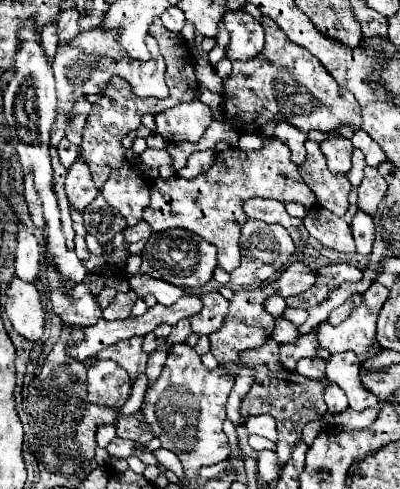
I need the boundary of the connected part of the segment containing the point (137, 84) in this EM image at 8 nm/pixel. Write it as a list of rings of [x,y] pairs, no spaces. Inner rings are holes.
[[[92,29],[88,33],[80,33],[74,41],[70,41],[70,45],[58,45],[58,53],[56,59],[52,63],[54,69],[54,77],[56,77],[56,93],[58,93],[58,119],[54,123],[54,131],[52,131],[52,145],[56,147],[60,143],[60,139],[64,137],[64,125],[68,121],[68,111],[72,109],[72,103],[88,93],[102,93],[102,89],[106,89],[110,77],[120,75],[126,81],[130,81],[134,93],[138,97],[158,97],[164,99],[168,95],[168,85],[164,81],[164,73],[166,73],[166,63],[164,57],[160,55],[158,43],[148,37],[148,49],[150,49],[150,61],[136,61],[130,59],[122,47],[118,45],[118,41],[114,39],[114,35],[100,31],[100,29]]]

